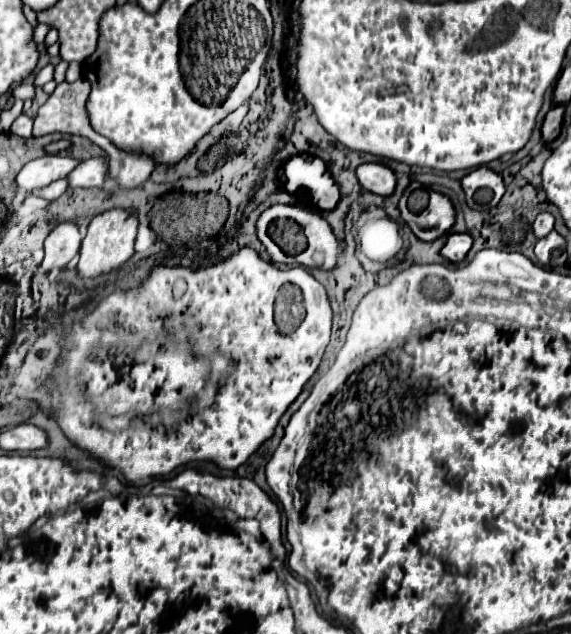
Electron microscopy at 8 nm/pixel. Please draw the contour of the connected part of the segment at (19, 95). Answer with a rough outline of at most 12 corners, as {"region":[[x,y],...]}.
{"region":[[30,81],[20,83],[14,87],[16,99],[32,99],[34,87]]}

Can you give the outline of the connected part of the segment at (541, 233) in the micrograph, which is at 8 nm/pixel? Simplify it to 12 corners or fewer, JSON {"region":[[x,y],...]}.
{"region":[[540,213],[532,227],[538,239],[554,229],[554,215]]}

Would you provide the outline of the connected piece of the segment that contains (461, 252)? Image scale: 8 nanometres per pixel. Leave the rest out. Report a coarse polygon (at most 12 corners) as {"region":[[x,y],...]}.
{"region":[[450,233],[442,255],[458,263],[472,247],[468,233]]}

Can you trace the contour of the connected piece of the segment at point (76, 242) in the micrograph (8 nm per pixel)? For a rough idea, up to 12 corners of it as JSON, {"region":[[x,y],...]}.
{"region":[[76,223],[56,225],[44,241],[44,271],[68,267],[82,235]]}

